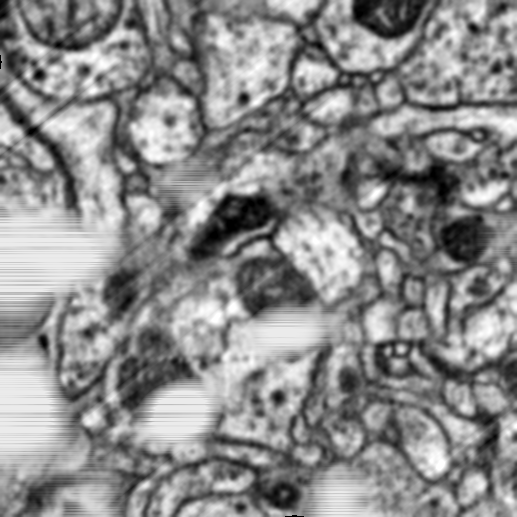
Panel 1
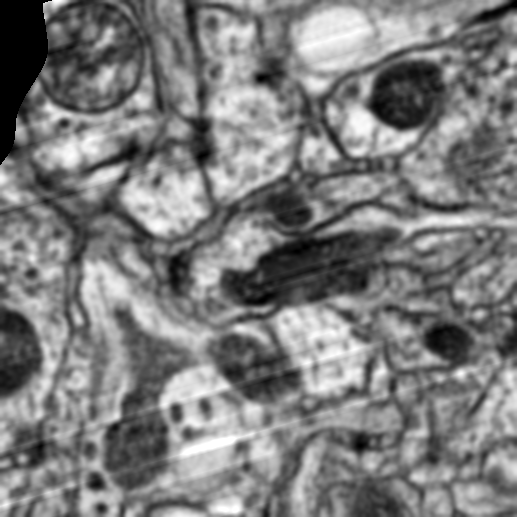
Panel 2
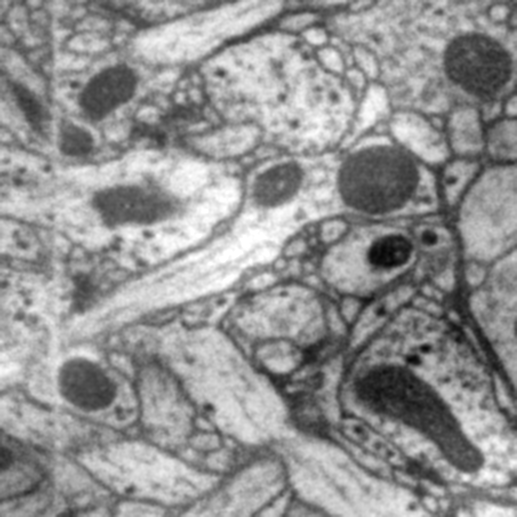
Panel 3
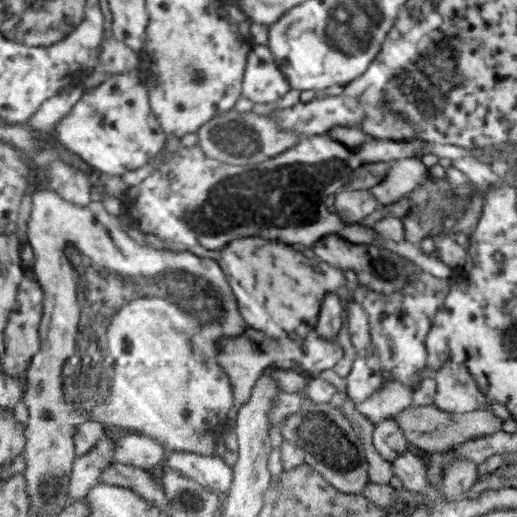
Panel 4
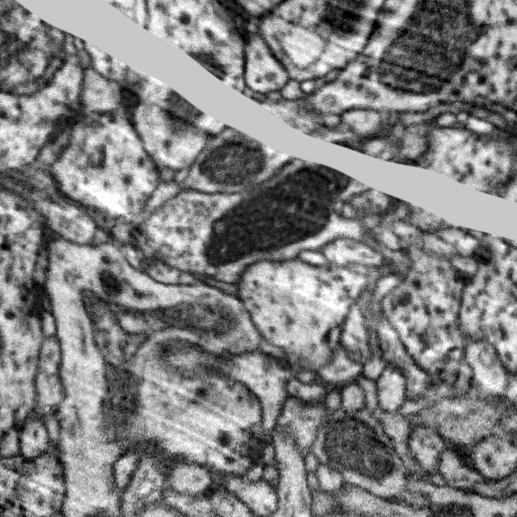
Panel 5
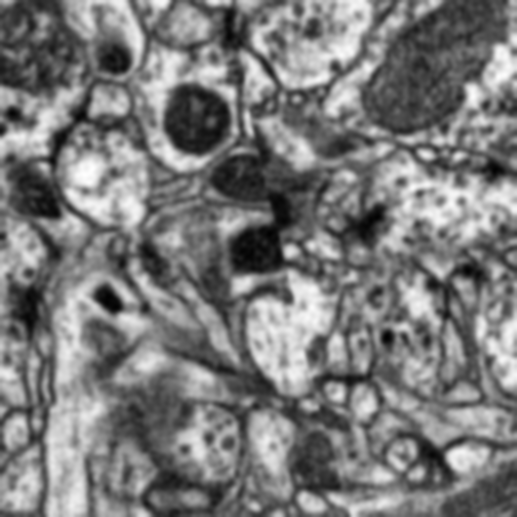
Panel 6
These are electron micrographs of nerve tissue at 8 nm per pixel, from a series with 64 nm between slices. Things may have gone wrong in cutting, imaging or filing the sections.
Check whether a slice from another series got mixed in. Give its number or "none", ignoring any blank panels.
3

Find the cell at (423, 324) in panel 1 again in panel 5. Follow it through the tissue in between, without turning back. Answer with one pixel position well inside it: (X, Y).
(343, 369)

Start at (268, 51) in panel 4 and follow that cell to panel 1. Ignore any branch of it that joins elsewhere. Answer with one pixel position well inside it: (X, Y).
(315, 74)

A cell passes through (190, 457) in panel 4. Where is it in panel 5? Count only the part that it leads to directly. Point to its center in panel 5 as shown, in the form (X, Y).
(262, 498)

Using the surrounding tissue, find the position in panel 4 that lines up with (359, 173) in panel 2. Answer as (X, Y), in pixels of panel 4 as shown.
(307, 105)

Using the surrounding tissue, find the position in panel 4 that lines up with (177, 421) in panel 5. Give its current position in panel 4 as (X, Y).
(141, 392)

